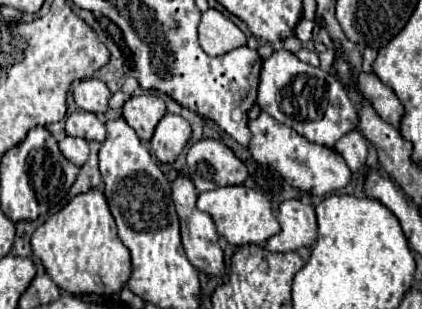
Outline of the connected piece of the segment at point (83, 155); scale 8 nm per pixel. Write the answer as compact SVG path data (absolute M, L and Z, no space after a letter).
M63 136L59 140L59 150L65 154L69 162L75 166L83 166L89 158L89 144L83 138L73 138L73 136Z

